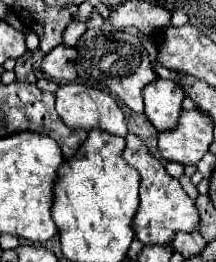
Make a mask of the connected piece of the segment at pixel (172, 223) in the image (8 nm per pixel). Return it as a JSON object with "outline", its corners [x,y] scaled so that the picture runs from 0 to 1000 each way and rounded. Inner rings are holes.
{"outline":[[[593,508],[593,546],[574,569],[574,607],[630,637],[648,660],[648,782],[611,836],[611,874],[639,920],[667,935],[778,935],[824,882],[907,882],[917,874],[917,805],[898,790],[898,767],[852,737],[824,683],[787,676],[759,645],[759,630],[704,599],[676,569],[676,553],[611,508]]]}

